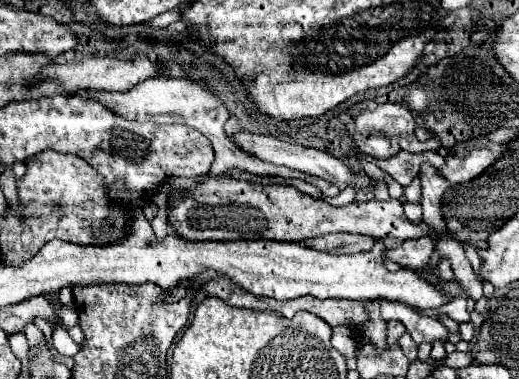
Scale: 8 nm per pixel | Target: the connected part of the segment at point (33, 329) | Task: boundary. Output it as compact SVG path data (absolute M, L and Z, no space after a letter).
M28 324L24 331L29 347L35 347L36 345L45 343L45 337L42 331L34 324Z

